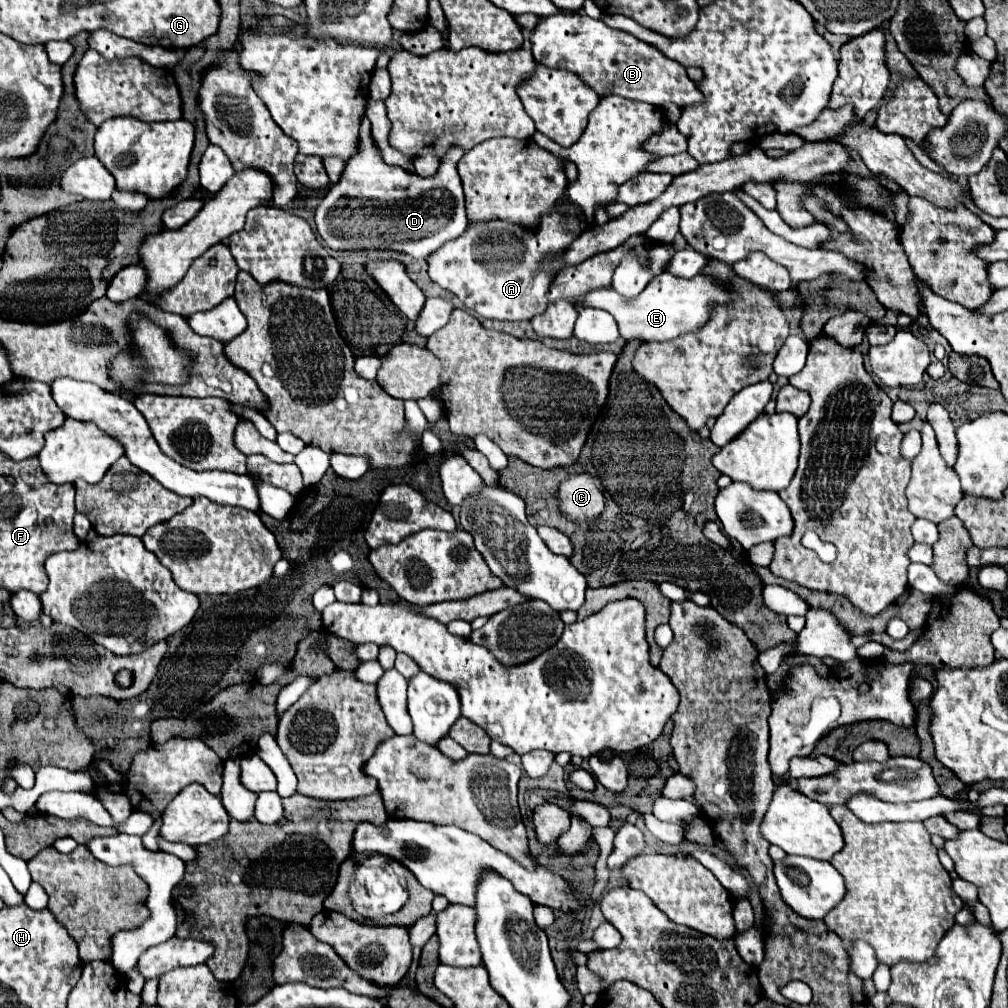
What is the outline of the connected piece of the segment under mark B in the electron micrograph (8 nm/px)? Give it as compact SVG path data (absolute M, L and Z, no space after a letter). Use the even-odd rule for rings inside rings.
M555 14L551 18L541 18L539 26L531 34L531 44L537 64L577 74L601 98L623 96L653 106L673 102L679 108L705 100L701 90L687 76L683 64L667 58L655 46L633 38L627 32L623 34L623 30L613 30L587 14Z

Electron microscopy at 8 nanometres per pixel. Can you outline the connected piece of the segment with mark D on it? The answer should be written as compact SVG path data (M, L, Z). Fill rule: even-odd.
M361 116L359 156L351 158L343 178L333 184L315 210L317 232L333 250L395 250L413 258L427 258L445 242L459 238L467 228L463 188L457 174L457 162L463 150L451 150L447 162L431 178L391 166L375 146L369 120Z

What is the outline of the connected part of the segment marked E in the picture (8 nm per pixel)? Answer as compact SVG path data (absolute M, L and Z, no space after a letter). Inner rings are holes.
M663 272L655 276L643 294L633 300L619 298L615 290L595 290L583 306L601 308L613 314L613 318L619 324L619 332L625 340L643 340L643 342L667 342L681 334L697 332L701 330L709 318L715 314L717 306L727 306L733 302L737 292L727 288L725 282L709 276L709 274L697 274L695 278L677 278L669 272Z

